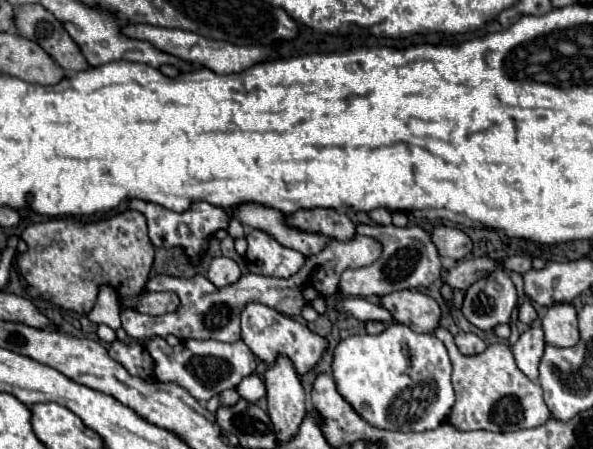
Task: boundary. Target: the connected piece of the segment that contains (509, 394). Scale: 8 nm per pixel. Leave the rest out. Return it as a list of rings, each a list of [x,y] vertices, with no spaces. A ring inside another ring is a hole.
[[[436,328],[434,336],[442,340],[452,360],[452,384],[456,392],[456,402],[448,418],[452,426],[458,430],[512,432],[542,426],[550,418],[550,410],[542,398],[540,384],[520,374],[520,368],[516,366],[506,344],[490,344],[482,354],[464,356],[456,348],[454,338],[446,328]]]

